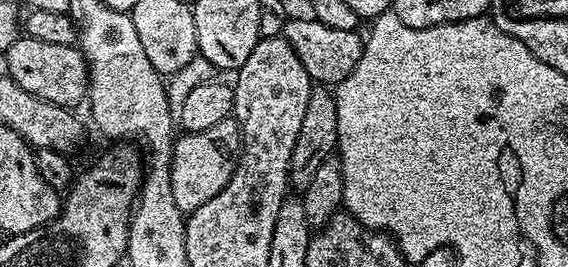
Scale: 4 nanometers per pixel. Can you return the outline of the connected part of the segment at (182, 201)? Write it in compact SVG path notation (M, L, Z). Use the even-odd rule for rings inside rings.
M235 117L222 120L222 124L214 124L214 128L206 128L206 132L184 132L175 139L172 148L172 187L174 204L181 212L192 214L202 208L206 200L214 200L214 196L226 188L232 173L236 171L241 149L240 125Z

